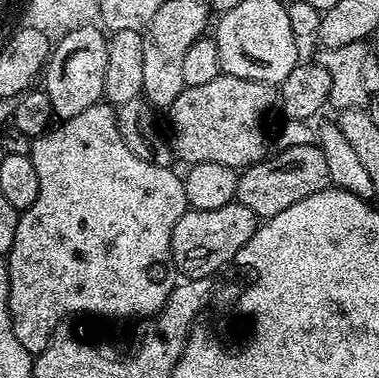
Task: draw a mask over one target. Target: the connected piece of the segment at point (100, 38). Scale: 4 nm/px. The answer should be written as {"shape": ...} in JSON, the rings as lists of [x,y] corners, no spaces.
{"shape":[[[96,24],[74,28],[51,47],[47,65],[42,71],[42,88],[46,96],[50,96],[52,113],[57,119],[78,116],[78,112],[86,112],[86,108],[95,106],[104,98],[107,59],[108,38]]]}

